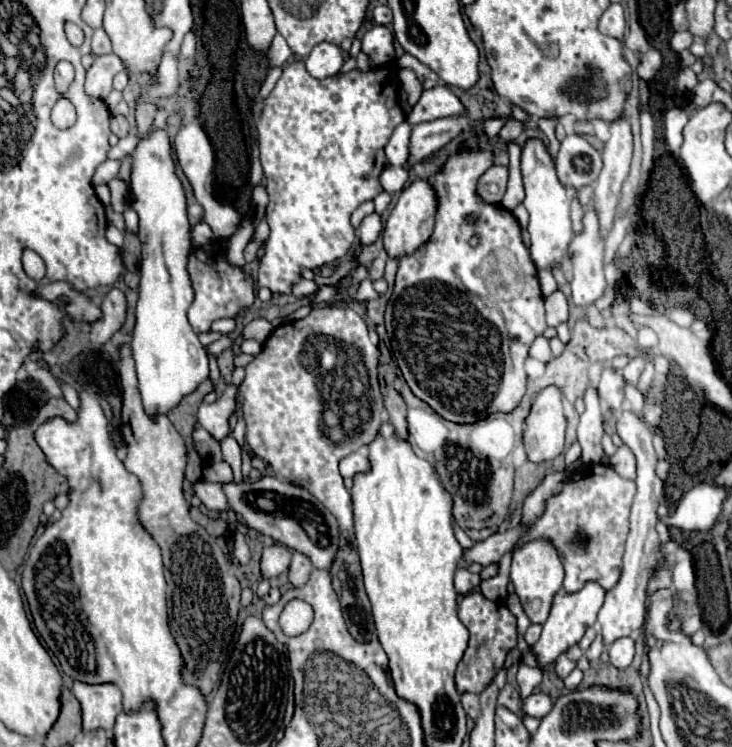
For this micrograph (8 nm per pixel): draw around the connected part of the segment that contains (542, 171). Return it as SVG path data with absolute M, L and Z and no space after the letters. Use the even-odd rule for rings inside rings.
M531 139L523 147L521 173L523 173L523 183L525 183L523 205L529 211L527 229L531 235L531 245L529 245L531 261L535 263L537 269L553 269L555 265L563 263L563 259L567 255L567 247L569 247L571 237L573 237L571 217L569 217L569 195L557 179L555 165L549 157L547 147L539 139Z

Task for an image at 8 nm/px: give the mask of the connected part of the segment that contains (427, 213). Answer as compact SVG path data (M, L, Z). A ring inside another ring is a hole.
M417 179L407 189L403 189L397 205L393 207L385 223L385 231L383 231L383 245L389 257L401 257L401 255L413 253L417 251L417 247L421 247L431 237L437 205L439 205L437 193L429 179Z

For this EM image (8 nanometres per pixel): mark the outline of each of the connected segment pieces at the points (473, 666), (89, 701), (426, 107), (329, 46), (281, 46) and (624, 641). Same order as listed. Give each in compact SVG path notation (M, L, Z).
M479 591L467 593L459 603L459 619L469 629L469 647L457 665L455 685L459 693L481 693L495 677L495 671L503 667L507 651L517 645L517 625L513 613L503 605L485 599Z
M81 681L73 683L73 695L81 703L83 731L105 729L111 731L115 717L123 711L121 693L115 685L87 685Z
M437 85L429 91L423 91L411 115L407 115L407 121L411 125L417 125L441 117L459 117L463 113L465 113L465 105L461 103L461 99L449 87Z
M323 41L323 43L315 45L315 49L309 53L305 65L307 65L309 75L313 75L317 79L325 79L325 77L331 77L341 71L343 53L337 45Z
M277 33L275 39L271 41L271 49L269 49L269 61L271 61L271 67L277 67L277 65L285 65L291 57L291 49L287 45L287 41Z
M621 637L607 651L609 651L609 659L611 659L613 667L627 669L633 661L633 655L635 655L635 643L631 637Z

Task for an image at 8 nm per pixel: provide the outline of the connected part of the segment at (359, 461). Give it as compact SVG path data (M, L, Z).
M363 451L351 453L351 455L343 457L339 463L339 471L343 477L353 477L355 473L367 471L367 469L369 469L369 461L367 461L367 455Z

